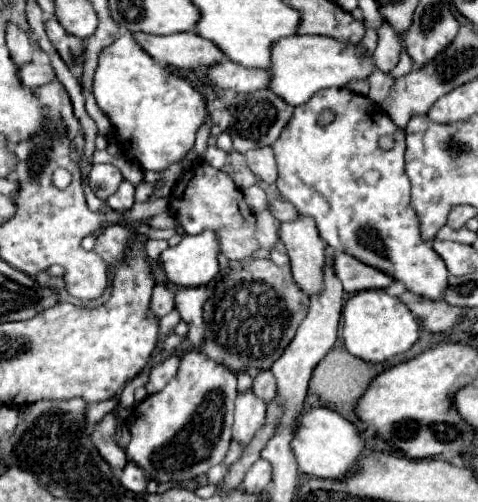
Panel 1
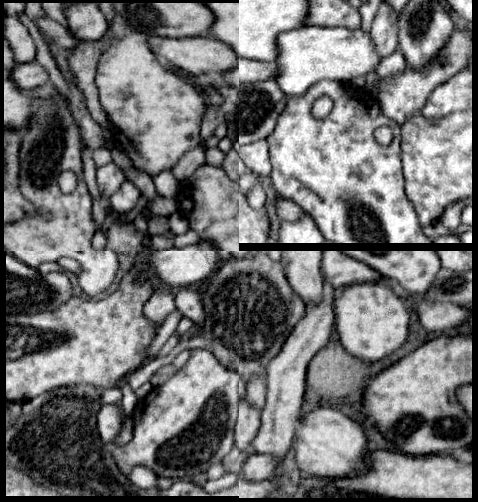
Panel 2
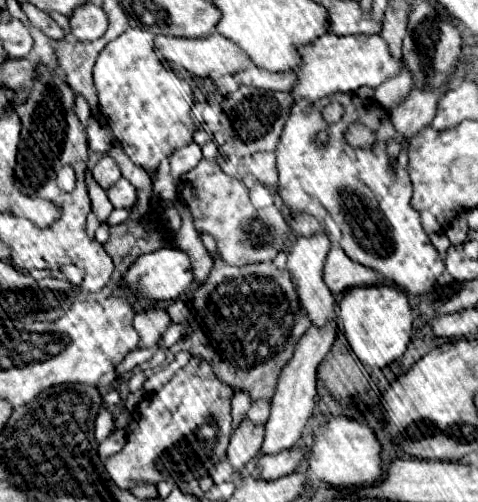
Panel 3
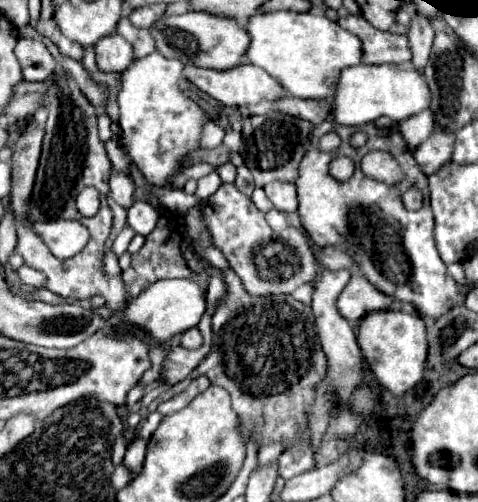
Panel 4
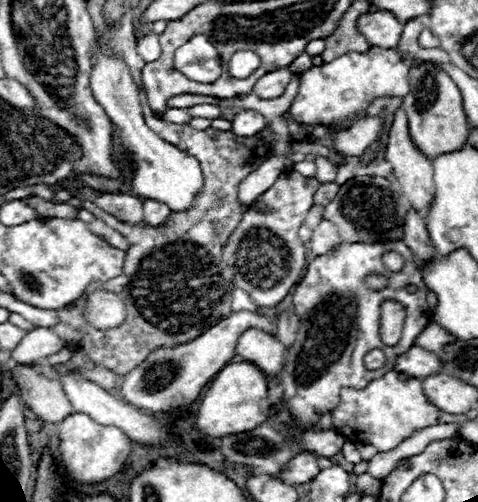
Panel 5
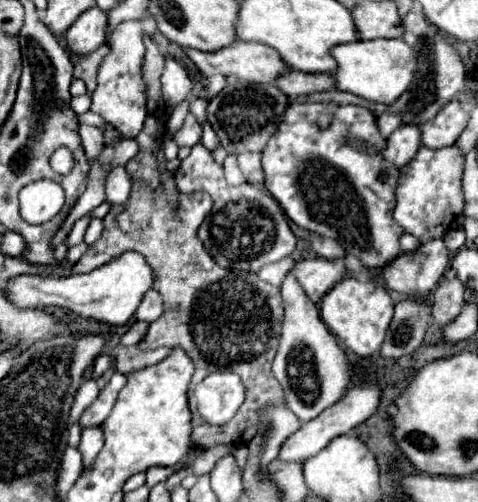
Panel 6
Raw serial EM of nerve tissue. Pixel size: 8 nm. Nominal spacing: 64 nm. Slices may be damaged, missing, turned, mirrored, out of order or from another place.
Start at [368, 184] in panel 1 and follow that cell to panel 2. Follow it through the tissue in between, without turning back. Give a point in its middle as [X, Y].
[335, 169]

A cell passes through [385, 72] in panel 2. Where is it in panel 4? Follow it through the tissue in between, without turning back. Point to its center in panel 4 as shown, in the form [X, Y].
[416, 130]

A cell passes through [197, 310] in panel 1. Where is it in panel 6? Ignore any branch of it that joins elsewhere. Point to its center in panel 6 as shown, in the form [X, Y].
[152, 309]

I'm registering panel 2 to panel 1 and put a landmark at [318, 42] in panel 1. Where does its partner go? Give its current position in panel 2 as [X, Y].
[312, 33]

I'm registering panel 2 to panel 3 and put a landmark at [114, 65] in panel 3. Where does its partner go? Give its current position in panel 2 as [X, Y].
[118, 67]

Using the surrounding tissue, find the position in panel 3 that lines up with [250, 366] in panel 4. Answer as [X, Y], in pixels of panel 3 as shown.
[232, 338]

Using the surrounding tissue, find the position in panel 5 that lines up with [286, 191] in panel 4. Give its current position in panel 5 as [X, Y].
[330, 241]

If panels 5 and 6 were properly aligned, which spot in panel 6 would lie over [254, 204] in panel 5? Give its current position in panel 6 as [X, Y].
[191, 216]

